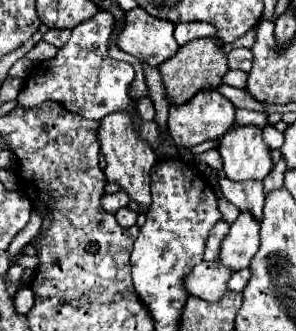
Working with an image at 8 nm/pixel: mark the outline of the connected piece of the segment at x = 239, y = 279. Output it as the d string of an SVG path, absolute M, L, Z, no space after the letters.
M250 268L238 270L238 272L234 272L234 276L230 278L230 282L228 282L228 288L230 288L230 290L234 290L234 292L242 292L242 290L246 288L248 280L250 280Z

